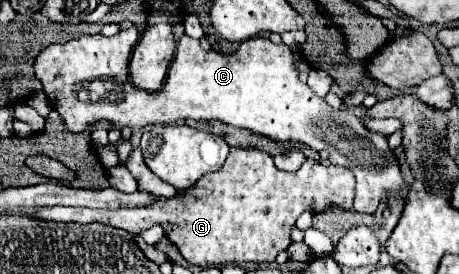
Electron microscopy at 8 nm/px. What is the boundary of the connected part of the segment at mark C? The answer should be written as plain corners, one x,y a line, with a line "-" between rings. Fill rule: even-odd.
128,28
124,32
118,32
112,38
104,38
100,34
96,36
82,36
80,40
70,40
72,46
68,50
62,50
60,58
60,76
54,78
54,82
44,84
44,94
48,96
52,108
64,118
64,124
70,132
86,132
96,122
110,122
112,128
122,130
124,126
130,128
144,128
148,124
172,124
176,120
220,120
224,124
246,128
256,134
264,134
278,142
302,142
314,150
328,150
330,162
344,166
352,170
356,176
356,198
354,198
354,210
374,214
380,196
384,192
402,192
404,190
404,178
400,174
400,166
394,158
394,152
388,148
388,138
376,132
370,132
364,128
362,120
354,116
350,110
334,110
324,102
324,98
318,98
304,82
298,80
298,74
292,66
294,54
284,44
272,44
270,40
248,40
242,42
240,48
232,56
216,54
214,50
204,52
200,42
182,36
176,48
176,56
170,64
166,82
158,92
146,92
132,84
128,76
128,62
130,52
134,48
134,34
136,28

